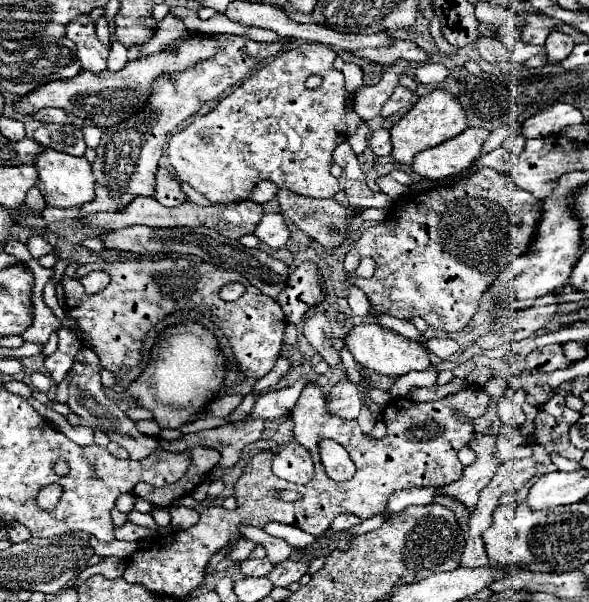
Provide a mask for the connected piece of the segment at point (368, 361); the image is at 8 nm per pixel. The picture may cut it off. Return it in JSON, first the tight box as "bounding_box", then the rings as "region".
{"bounding_box":[344,323,430,377],"region":[[[364,323],[364,325],[356,325],[352,327],[346,335],[344,335],[344,343],[348,347],[348,351],[352,353],[352,357],[366,369],[372,369],[378,375],[390,375],[390,377],[400,377],[406,375],[410,371],[424,371],[430,367],[428,361],[428,353],[426,349],[412,339],[406,339],[402,335],[398,335],[392,329],[386,329],[378,323]]]}

